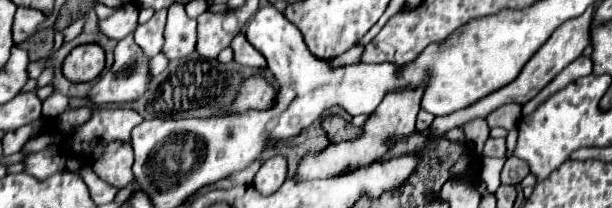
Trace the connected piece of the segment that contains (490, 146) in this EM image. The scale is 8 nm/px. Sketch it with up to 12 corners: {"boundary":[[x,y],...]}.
{"boundary":[[489,137],[483,147],[485,157],[505,157],[505,139]]}

